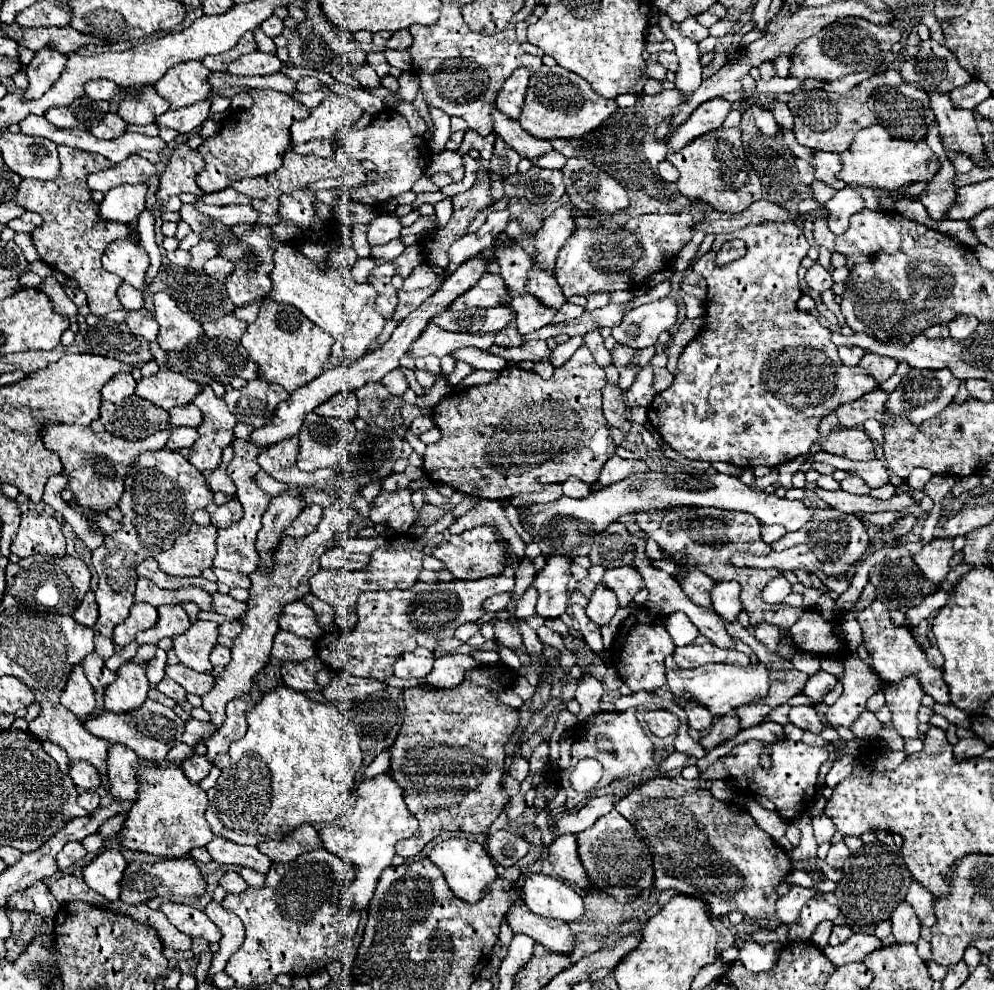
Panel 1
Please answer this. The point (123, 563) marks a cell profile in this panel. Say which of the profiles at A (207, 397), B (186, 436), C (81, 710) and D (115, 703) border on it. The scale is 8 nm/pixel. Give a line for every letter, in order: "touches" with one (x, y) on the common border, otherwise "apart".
A: touches (194, 466)
B: touches (171, 449)
C: touches (86, 677)
D: touches (112, 682)

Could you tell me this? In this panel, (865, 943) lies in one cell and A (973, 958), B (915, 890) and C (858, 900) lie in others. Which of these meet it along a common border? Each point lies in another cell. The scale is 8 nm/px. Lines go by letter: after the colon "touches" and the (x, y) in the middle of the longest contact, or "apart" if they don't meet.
A: apart
B: apart
C: touches (863, 933)

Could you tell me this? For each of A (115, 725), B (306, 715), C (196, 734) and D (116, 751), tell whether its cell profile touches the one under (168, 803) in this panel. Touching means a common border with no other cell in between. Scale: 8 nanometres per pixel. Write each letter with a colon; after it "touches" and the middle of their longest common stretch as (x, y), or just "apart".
A: touches (152, 759)
B: touches (205, 817)
C: apart
D: touches (136, 781)

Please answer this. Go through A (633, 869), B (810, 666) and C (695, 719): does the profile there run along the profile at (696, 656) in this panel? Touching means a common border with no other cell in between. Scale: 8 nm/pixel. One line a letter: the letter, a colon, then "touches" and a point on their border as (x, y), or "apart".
A: apart
B: apart
C: apart

